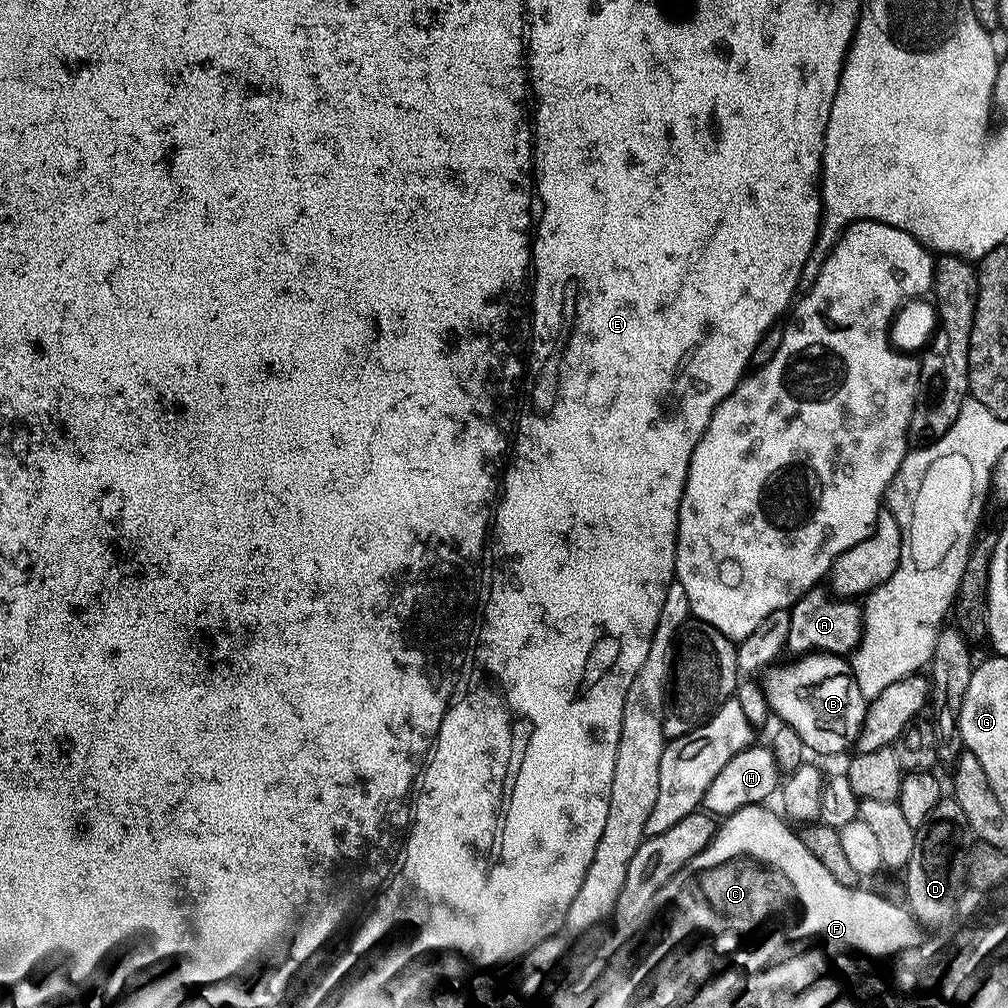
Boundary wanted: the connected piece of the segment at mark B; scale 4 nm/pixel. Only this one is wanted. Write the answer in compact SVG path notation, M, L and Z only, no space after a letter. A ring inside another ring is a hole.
M813 654L797 659L796 664L788 664L785 668L773 667L767 673L766 683L767 701L771 711L781 716L783 723L802 738L805 749L817 752L820 756L840 756L843 752L851 753L857 747L860 733L864 730L864 723L868 717L869 700L864 697L858 686L855 675L849 674L850 664L847 659L839 656Z

